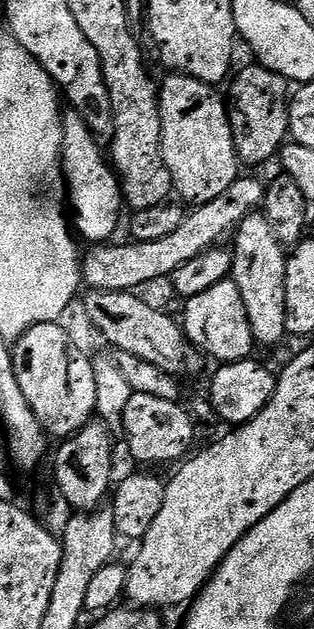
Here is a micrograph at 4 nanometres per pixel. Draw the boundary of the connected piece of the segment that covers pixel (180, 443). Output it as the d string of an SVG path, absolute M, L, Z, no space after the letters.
M133 392L132 396L129 398L129 404L125 407L124 410L124 434L125 434L125 444L127 448L140 460L140 465L151 466L147 464L172 464L172 466L178 465L180 462L188 459L192 455L193 449L196 447L195 444L195 426L197 426L197 420L195 416L192 415L190 411L185 407L182 408L182 403L166 400L165 398L153 398L153 394L141 394L140 392Z

